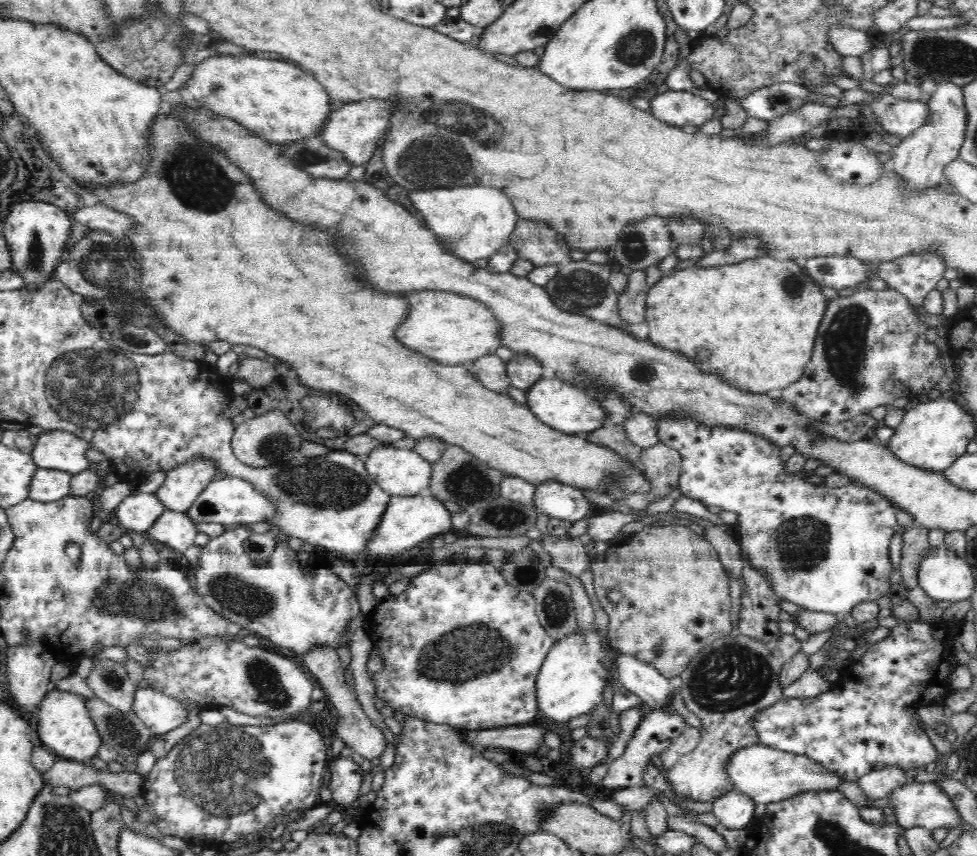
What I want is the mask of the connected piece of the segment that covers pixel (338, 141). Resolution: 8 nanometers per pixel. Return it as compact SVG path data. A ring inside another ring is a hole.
M362 100L362 102L354 102L354 104L344 103L342 108L331 112L330 118L318 132L318 137L328 148L343 152L345 159L352 167L360 166L365 162L369 163L370 156L378 146L378 140L384 136L390 126L391 116L396 112L394 106L396 104L390 104L386 100L384 102L382 100Z

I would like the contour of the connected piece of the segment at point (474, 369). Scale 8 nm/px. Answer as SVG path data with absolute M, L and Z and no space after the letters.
M495 353L473 360L467 367L478 382L490 390L506 393L511 385L506 365Z

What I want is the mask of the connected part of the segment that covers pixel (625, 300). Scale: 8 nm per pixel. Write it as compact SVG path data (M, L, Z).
M645 271L632 272L627 287L618 295L618 314L630 324L638 324L646 318L646 278Z

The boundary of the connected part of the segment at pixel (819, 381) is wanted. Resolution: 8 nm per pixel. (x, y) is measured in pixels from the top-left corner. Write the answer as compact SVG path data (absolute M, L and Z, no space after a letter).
M858 288L850 296L832 299L830 304L826 304L826 312L804 374L794 384L779 390L781 399L790 401L798 412L812 417L812 420L836 424L858 414L868 414L876 406L890 407L898 398L929 393L942 381L946 372L937 347L926 342L928 330L918 330L915 320L916 310L898 291Z

